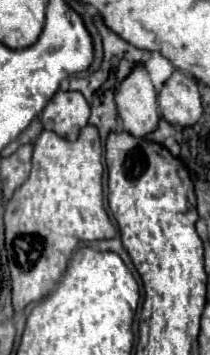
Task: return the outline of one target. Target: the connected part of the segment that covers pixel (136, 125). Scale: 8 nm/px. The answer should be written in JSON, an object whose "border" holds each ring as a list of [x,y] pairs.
{"border":[[[136,66],[132,74],[116,88],[116,106],[118,114],[122,114],[122,128],[128,134],[144,138],[158,128],[160,114],[156,92],[144,66]]]}

